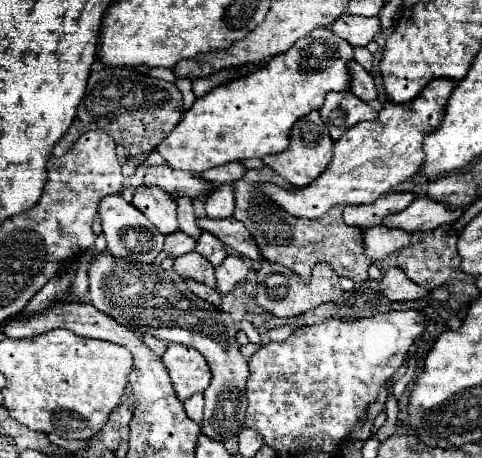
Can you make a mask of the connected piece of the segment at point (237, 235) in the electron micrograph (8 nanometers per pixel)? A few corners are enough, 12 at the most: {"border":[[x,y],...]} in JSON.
{"border":[[198,219],[200,229],[252,261],[262,253],[238,219]]}

